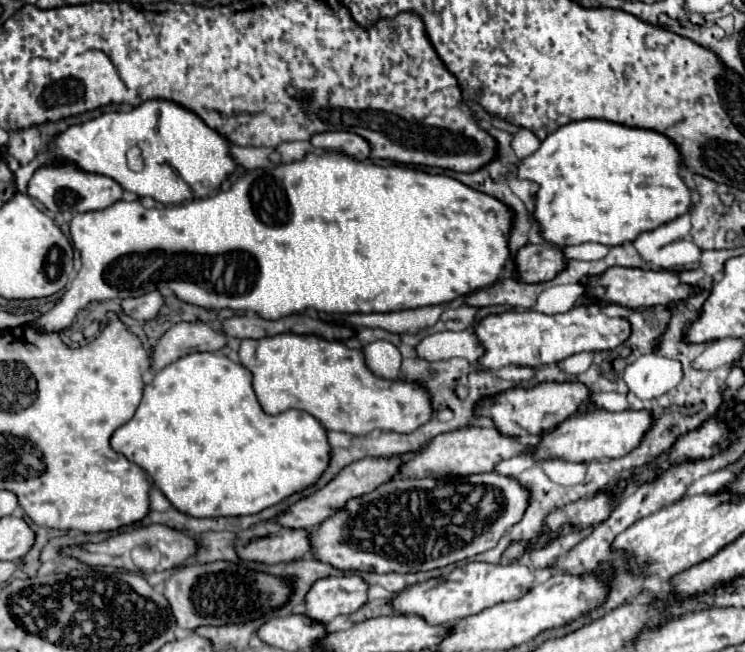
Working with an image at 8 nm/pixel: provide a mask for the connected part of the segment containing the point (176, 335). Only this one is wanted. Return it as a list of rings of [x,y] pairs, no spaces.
[[[178,323],[160,337],[152,351],[154,369],[164,369],[176,359],[194,353],[194,351],[220,351],[226,345],[226,335],[212,329],[210,325],[196,323]]]

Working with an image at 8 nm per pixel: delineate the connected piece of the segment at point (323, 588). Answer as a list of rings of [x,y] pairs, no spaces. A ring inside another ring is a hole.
[[[360,575],[326,577],[306,595],[306,615],[330,623],[336,615],[350,615],[368,603],[368,583]]]

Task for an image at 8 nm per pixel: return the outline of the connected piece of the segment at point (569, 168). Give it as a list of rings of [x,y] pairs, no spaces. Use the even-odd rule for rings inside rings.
[[[584,119],[568,123],[550,133],[542,141],[540,149],[522,161],[518,167],[518,177],[536,181],[540,185],[536,193],[534,219],[540,223],[540,235],[548,243],[568,247],[592,241],[612,247],[636,241],[638,235],[654,231],[656,227],[692,209],[692,191],[680,175],[684,167],[682,163],[684,157],[680,149],[658,131],[628,127],[602,119]]]

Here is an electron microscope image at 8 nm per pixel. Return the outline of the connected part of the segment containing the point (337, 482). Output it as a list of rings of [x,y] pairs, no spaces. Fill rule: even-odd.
[[[366,457],[362,461],[356,461],[348,467],[344,467],[336,479],[332,479],[324,489],[312,493],[310,497],[294,503],[286,513],[282,513],[276,521],[282,523],[284,527],[290,527],[290,529],[306,529],[310,531],[312,527],[318,527],[322,521],[326,521],[328,517],[332,517],[334,513],[338,513],[340,509],[346,507],[346,503],[350,499],[358,499],[366,493],[372,493],[374,489],[378,489],[382,483],[388,483],[392,481],[400,469],[404,465],[404,459],[402,457],[388,457],[388,459],[376,459],[376,457]]]

